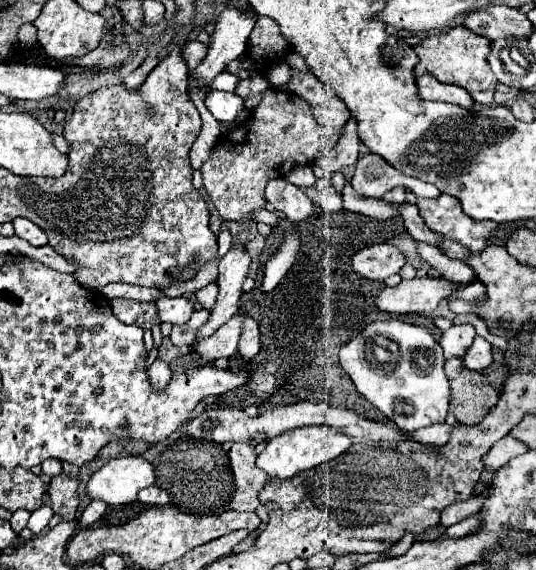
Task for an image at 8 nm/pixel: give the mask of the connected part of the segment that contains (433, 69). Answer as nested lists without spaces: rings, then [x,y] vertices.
[[[454,27],[454,29],[444,31],[444,33],[428,35],[420,45],[414,47],[414,51],[420,57],[420,61],[414,69],[416,77],[420,77],[422,73],[432,73],[442,83],[454,83],[454,85],[464,87],[476,103],[492,105],[494,87],[498,81],[496,81],[496,77],[490,71],[490,65],[486,61],[488,53],[490,53],[490,41],[486,37],[480,37],[466,27]]]

